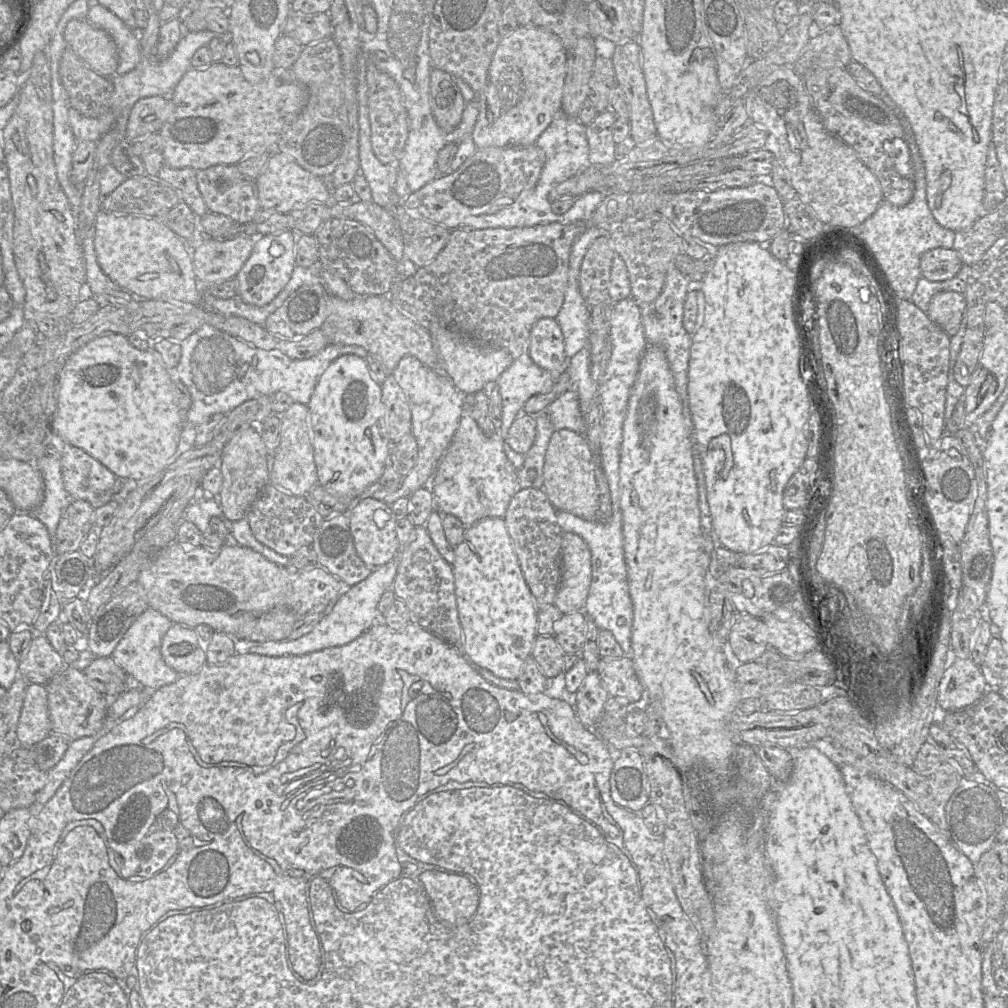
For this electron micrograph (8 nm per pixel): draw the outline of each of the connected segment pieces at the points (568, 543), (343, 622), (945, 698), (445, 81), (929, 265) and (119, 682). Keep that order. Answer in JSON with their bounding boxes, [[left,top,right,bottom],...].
[[554,532,591,614],[249,553,399,656],[937,659,988,712],[430,67,466,132],[920,247,963,281],[83,656,132,698]]

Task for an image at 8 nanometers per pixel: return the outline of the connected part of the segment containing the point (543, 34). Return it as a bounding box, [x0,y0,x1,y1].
[470,26,567,148]

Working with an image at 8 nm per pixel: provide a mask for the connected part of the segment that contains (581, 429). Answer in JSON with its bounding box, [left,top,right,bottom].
[543,391,585,437]

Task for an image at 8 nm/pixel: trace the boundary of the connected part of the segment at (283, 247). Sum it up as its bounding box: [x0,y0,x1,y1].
[236,230,297,306]

